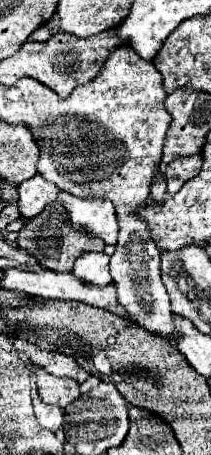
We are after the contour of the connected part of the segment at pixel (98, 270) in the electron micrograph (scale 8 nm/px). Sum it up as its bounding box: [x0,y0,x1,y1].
[73,254,111,286]

